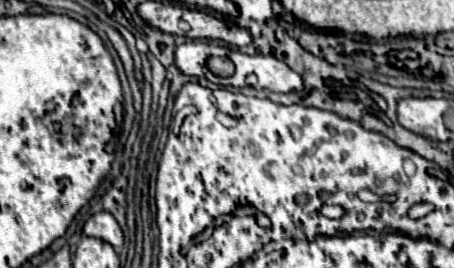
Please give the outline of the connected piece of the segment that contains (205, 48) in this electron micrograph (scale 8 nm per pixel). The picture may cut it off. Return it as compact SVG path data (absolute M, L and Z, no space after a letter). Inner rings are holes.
M187 41L180 44L174 52L174 64L176 68L186 76L198 76L208 78L210 82L220 84L222 80L218 76L212 76L206 68L206 58L221 56L223 46L209 41Z

